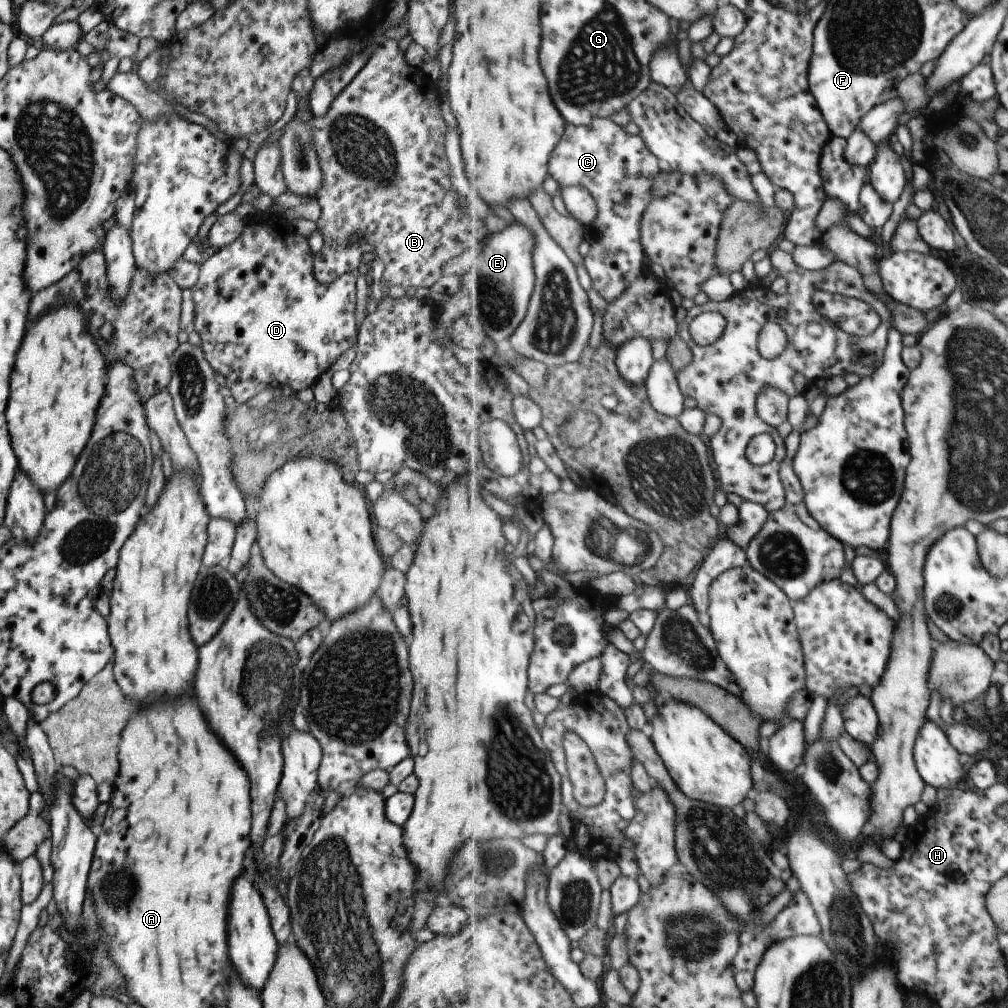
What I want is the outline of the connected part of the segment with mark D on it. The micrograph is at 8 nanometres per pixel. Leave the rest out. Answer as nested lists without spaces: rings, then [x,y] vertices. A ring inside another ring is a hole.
[[[262,212],[259,222],[249,222],[242,228],[241,234],[229,244],[222,246],[210,258],[207,258],[200,264],[198,270],[198,277],[194,285],[190,288],[192,294],[192,301],[194,304],[194,330],[200,338],[203,356],[209,363],[209,366],[221,374],[225,378],[223,385],[226,386],[230,392],[233,400],[240,404],[255,396],[258,392],[265,390],[273,390],[274,388],[288,386],[293,394],[299,391],[309,389],[310,386],[341,356],[345,350],[349,350],[356,341],[355,314],[356,306],[356,280],[353,274],[342,273],[335,280],[328,283],[320,283],[312,273],[312,262],[315,254],[311,252],[308,247],[306,238],[299,236],[291,223],[286,219],[282,219],[274,212]]]

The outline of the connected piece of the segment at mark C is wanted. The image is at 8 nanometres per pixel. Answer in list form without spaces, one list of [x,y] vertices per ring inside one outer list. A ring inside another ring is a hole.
[[[596,118],[589,126],[567,124],[564,137],[553,151],[549,165],[550,176],[561,188],[572,187],[575,183],[587,187],[596,198],[599,216],[593,224],[597,240],[592,244],[584,262],[593,279],[595,290],[607,302],[616,301],[639,277],[644,274],[644,243],[641,242],[641,221],[652,201],[655,178],[664,169],[660,158],[649,150],[641,135],[628,134],[623,123],[615,124],[616,118]]]

